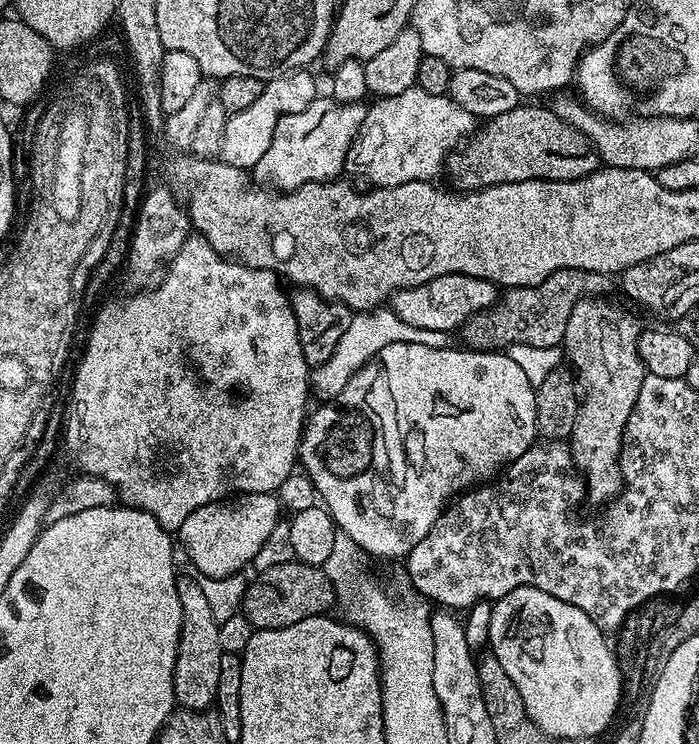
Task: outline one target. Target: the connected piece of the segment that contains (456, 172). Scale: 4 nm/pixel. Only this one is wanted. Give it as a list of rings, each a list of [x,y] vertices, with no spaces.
[[[522,102],[514,110],[506,110],[506,114],[485,119],[468,137],[463,147],[448,157],[446,176],[452,179],[453,189],[460,192],[478,192],[490,186],[527,180],[581,180],[592,172],[600,171],[601,167],[601,158],[586,134],[562,122],[562,118],[558,118],[558,114],[554,114],[551,107],[539,108],[536,102]]]

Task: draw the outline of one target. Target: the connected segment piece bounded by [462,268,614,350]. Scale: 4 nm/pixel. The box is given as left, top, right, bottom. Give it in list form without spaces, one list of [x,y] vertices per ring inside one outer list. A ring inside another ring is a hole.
[[[577,268],[558,270],[533,288],[509,288],[486,312],[474,314],[464,324],[463,343],[472,350],[506,350],[512,344],[535,348],[555,348],[563,345],[566,322],[579,300],[600,298],[614,288],[603,272],[583,272]]]

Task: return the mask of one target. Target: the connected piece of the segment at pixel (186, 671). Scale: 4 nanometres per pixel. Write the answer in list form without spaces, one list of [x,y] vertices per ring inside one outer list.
[[[195,583],[184,584],[180,589],[180,601],[184,607],[184,625],[180,631],[178,658],[174,664],[174,690],[176,703],[181,709],[202,712],[216,703],[218,669],[222,666],[224,651],[220,641],[220,624],[211,613],[209,603]]]

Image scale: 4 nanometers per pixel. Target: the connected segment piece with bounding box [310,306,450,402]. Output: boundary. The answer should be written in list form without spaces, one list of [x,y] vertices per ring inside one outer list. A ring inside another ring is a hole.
[[[381,306],[370,312],[355,313],[349,328],[342,333],[338,346],[334,348],[334,354],[326,358],[326,362],[315,365],[310,372],[310,392],[317,401],[333,400],[338,394],[342,394],[342,386],[358,374],[366,365],[376,359],[386,346],[394,346],[394,342],[410,342],[418,346],[430,346],[431,348],[447,348],[450,344],[449,333],[438,330],[422,330],[418,326],[410,326],[410,322],[402,322],[398,314],[394,314],[387,307]]]

